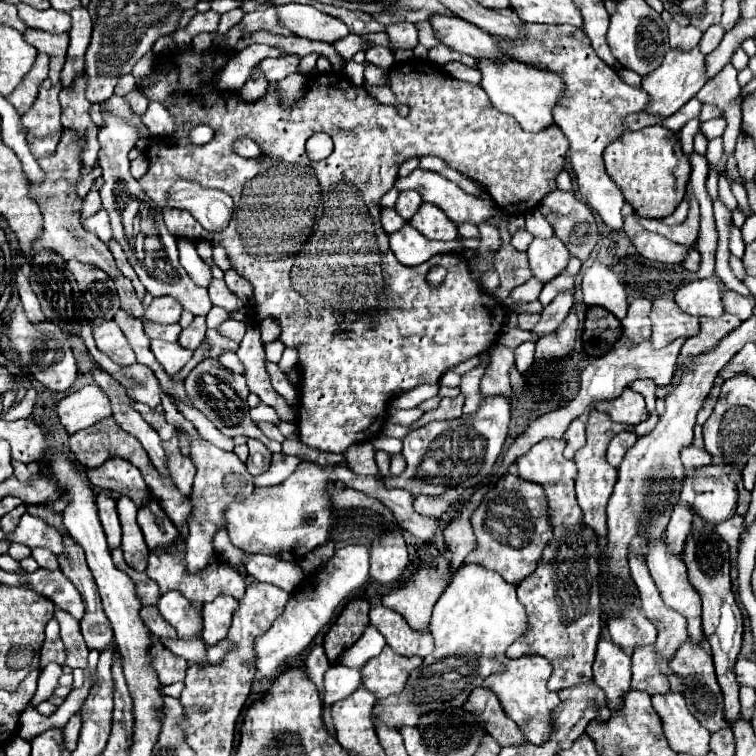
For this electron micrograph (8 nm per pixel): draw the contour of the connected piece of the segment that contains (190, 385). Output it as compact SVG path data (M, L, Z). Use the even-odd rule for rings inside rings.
M203 360L185 378L185 388L187 388L187 394L189 394L191 402L193 402L193 406L199 412L203 412L215 424L215 428L221 430L225 436L239 436L239 434L243 434L247 438L261 440L271 452L281 452L281 444L275 442L275 440L269 440L255 426L255 422L249 418L249 404L247 404L249 390L247 390L245 378L241 374L235 374L235 372L223 368L217 360Z

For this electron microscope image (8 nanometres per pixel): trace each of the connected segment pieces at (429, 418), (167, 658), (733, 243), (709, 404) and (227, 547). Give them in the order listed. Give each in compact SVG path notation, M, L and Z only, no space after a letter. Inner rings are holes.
M461 394L457 398L441 398L439 408L435 408L431 412L425 412L417 422L411 424L411 428L421 428L421 426L427 426L429 422L435 422L435 420L453 420L453 418L459 418L463 402L465 402L465 398L461 398Z
M157 640L153 644L151 658L153 658L153 668L159 676L161 686L169 686L169 684L181 682L185 678L187 662L183 658L177 658L177 656L169 654L169 650L165 650L165 646L161 646L161 640Z
M731 224L731 230L729 230L729 250L731 254L735 254L737 258L743 258L743 250L745 250L745 244L741 240L741 230L737 226Z
M720 387L713 388L710 391L707 400L704 402L703 406L701 407L701 409L697 414L696 418L697 424L702 426L705 423L705 421L709 418L717 402L719 394L720 394Z
M217 530L215 538L213 538L213 544L215 544L213 548L217 550L217 556L219 556L219 558L223 558L225 562L229 562L229 564L233 564L233 566L243 566L245 554L229 542L227 530Z

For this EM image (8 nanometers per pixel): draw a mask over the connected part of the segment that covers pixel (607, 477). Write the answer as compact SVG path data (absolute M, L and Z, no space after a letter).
M591 410L589 412L589 420L587 420L587 444L575 454L573 462L577 464L577 502L585 514L585 524L589 528L595 530L595 534L599 538L605 538L607 534L607 502L613 494L613 486L617 482L617 470L613 466L609 466L609 462L605 460L605 452L609 446L609 440L619 434L621 430L625 430L625 424L617 424L609 418L609 414L599 412L599 410Z

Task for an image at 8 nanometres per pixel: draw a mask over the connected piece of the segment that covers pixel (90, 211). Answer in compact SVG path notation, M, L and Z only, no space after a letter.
M91 190L87 196L85 196L85 202L83 202L83 208L81 208L81 222L89 216L93 216L95 212L99 212L103 206L101 206L101 198L99 198L99 192Z

